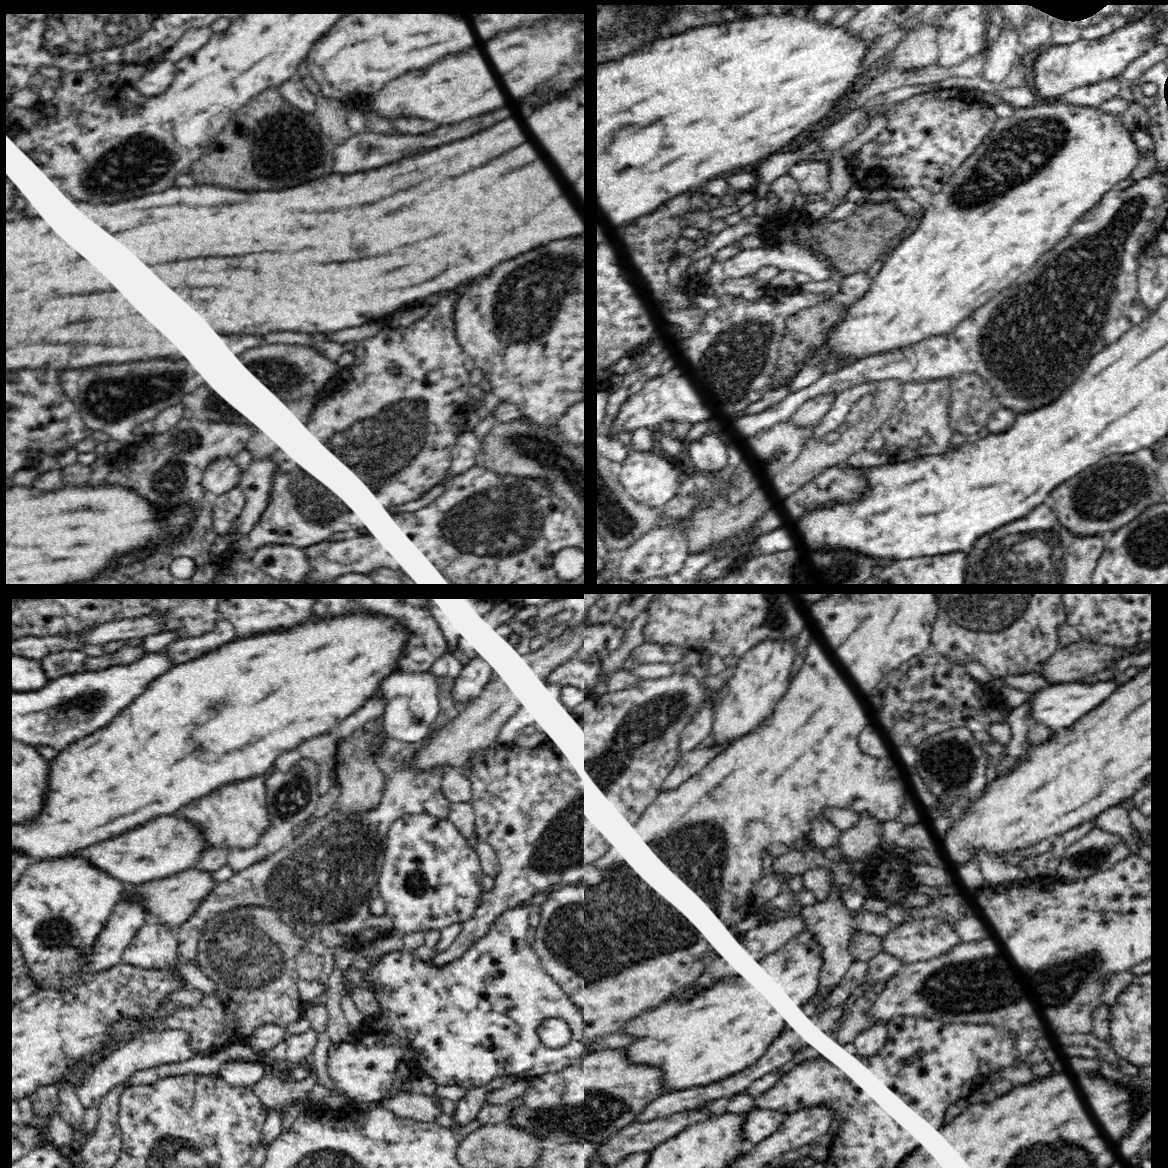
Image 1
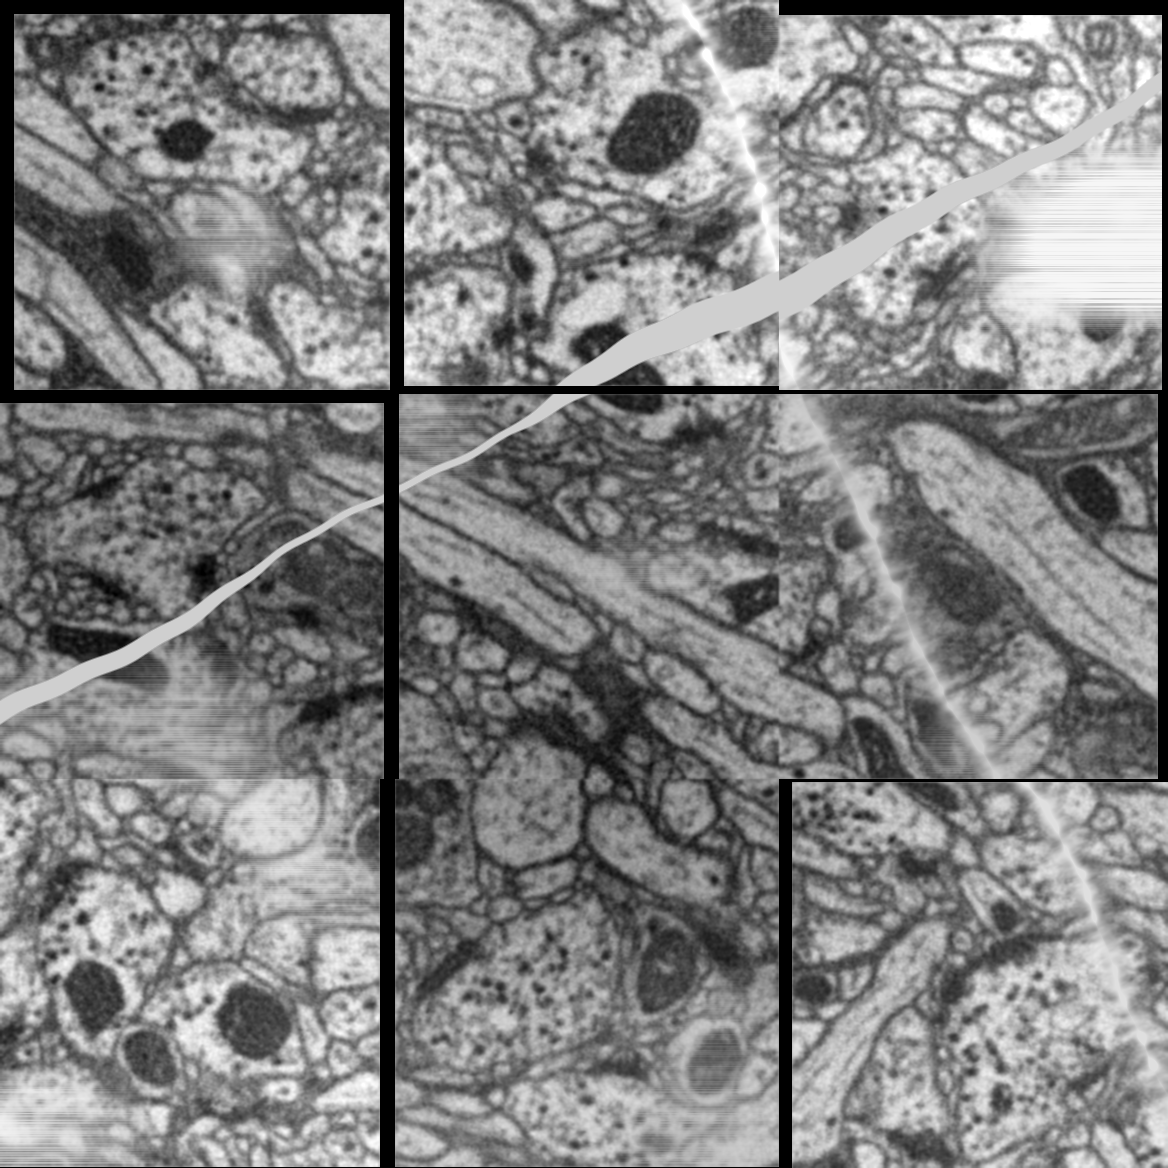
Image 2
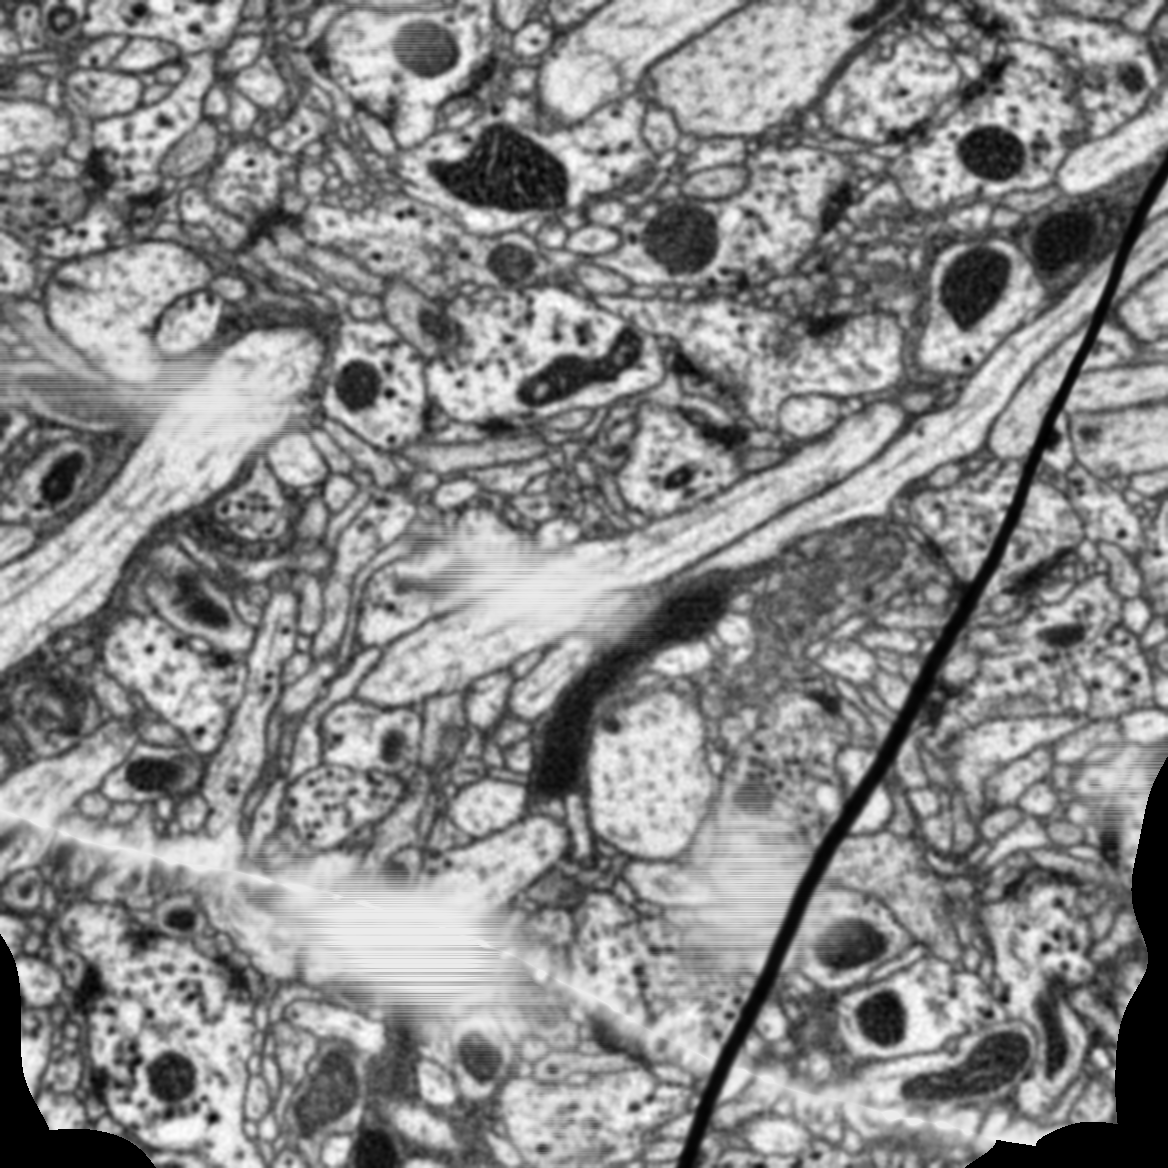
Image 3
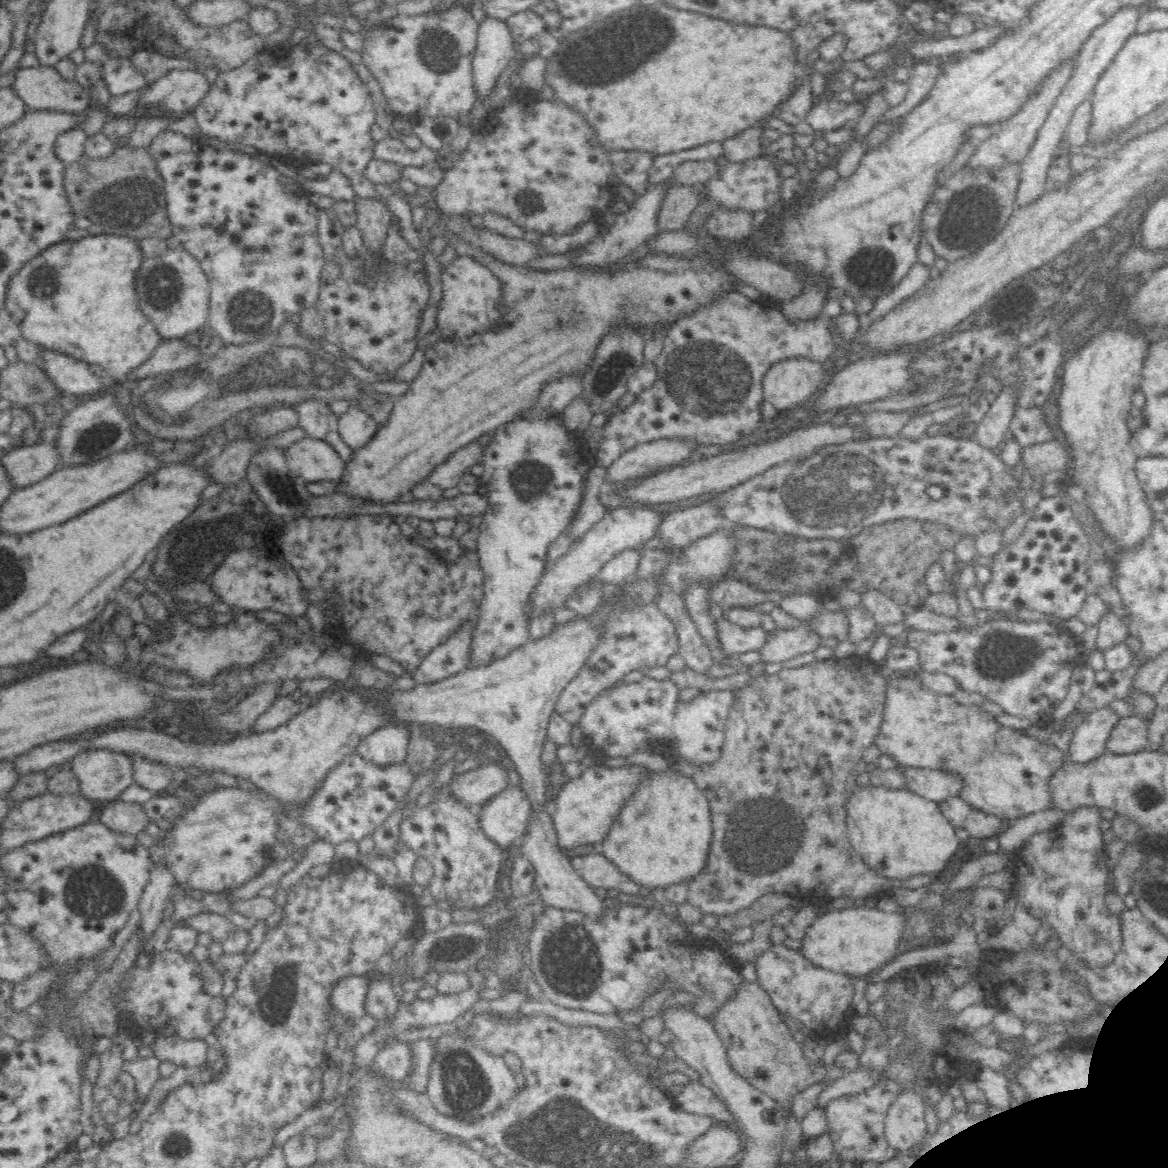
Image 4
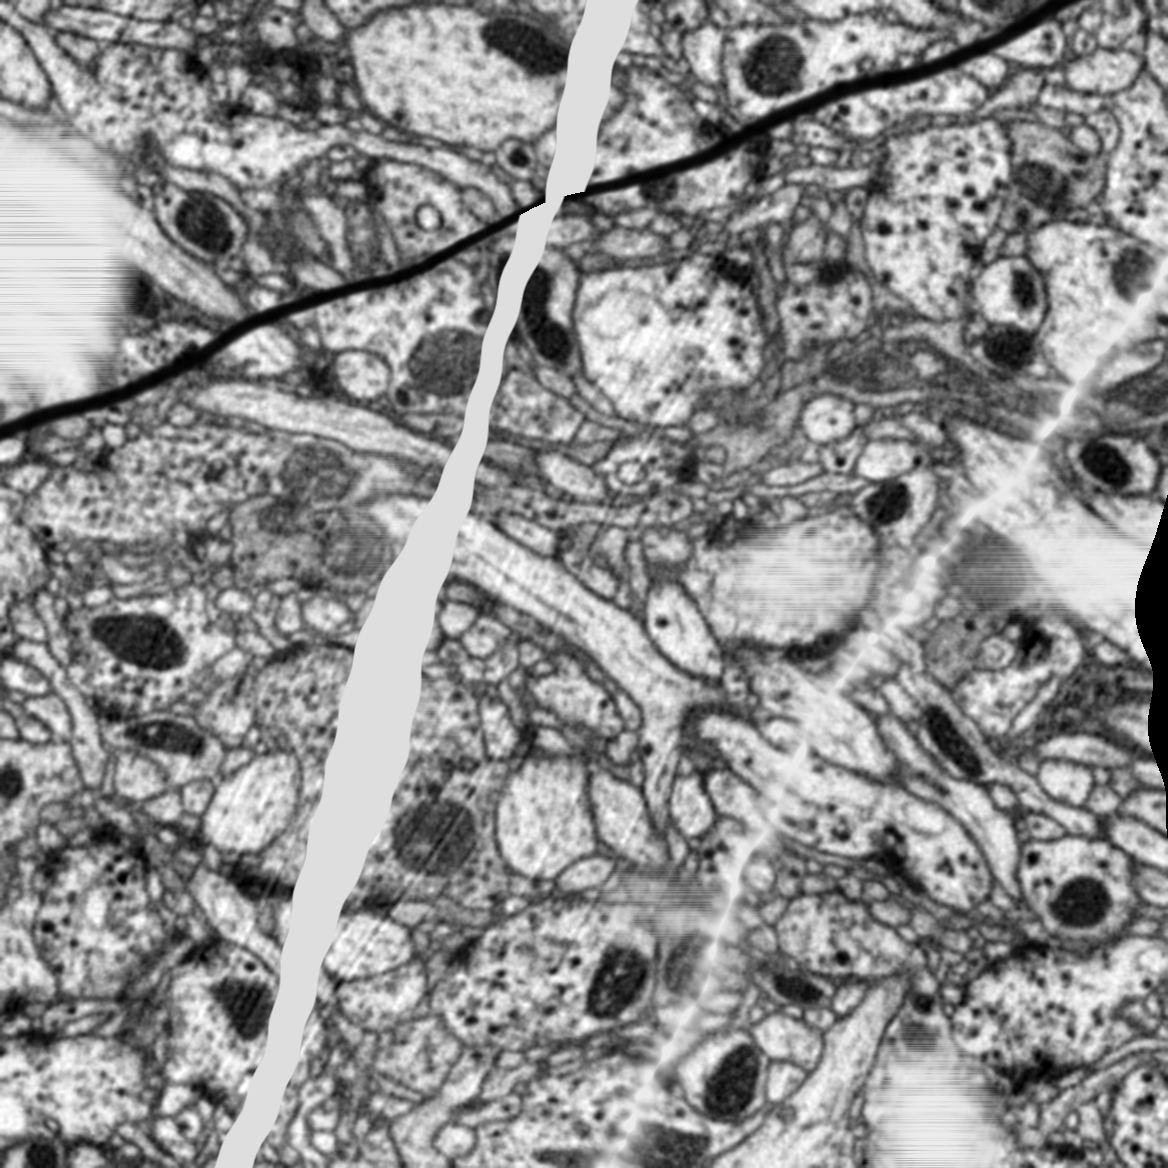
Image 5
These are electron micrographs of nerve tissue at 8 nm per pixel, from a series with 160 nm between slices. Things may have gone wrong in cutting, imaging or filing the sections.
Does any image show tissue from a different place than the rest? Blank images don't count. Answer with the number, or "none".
1

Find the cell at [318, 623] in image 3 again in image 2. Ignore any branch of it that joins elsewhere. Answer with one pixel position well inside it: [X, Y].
[869, 623]

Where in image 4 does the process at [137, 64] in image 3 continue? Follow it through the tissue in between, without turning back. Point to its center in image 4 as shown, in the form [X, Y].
[220, 11]

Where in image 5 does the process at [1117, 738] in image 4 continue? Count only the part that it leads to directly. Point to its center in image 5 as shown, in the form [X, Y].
[29, 729]

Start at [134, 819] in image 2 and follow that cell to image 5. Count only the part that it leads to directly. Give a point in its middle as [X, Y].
[166, 808]

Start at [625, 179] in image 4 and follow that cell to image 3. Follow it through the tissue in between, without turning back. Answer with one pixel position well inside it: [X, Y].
[660, 131]

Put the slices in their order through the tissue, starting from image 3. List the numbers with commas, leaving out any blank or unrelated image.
3, 2, 5, 4

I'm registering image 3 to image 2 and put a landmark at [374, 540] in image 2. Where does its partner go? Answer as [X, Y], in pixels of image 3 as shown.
[787, 534]

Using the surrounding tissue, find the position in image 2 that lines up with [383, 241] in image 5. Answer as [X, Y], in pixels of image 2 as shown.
[385, 230]

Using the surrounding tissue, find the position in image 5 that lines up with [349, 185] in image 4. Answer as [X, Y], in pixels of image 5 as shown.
[840, 170]

